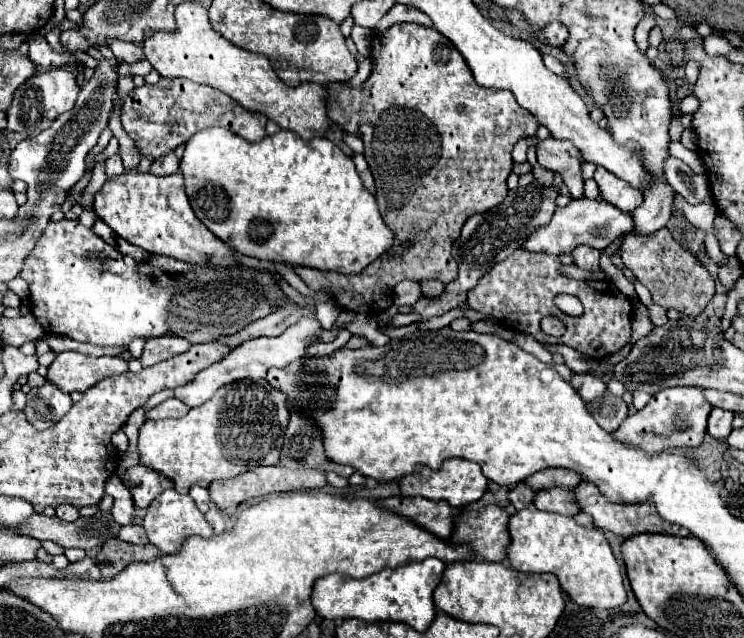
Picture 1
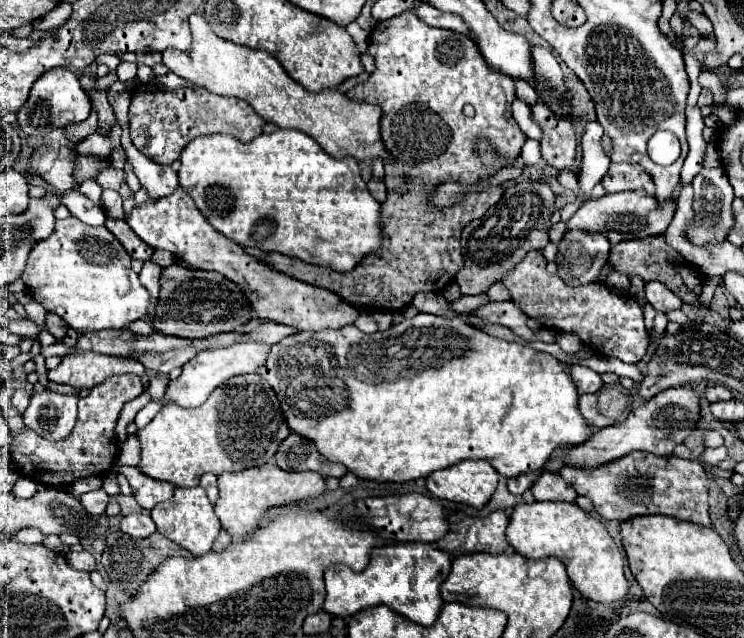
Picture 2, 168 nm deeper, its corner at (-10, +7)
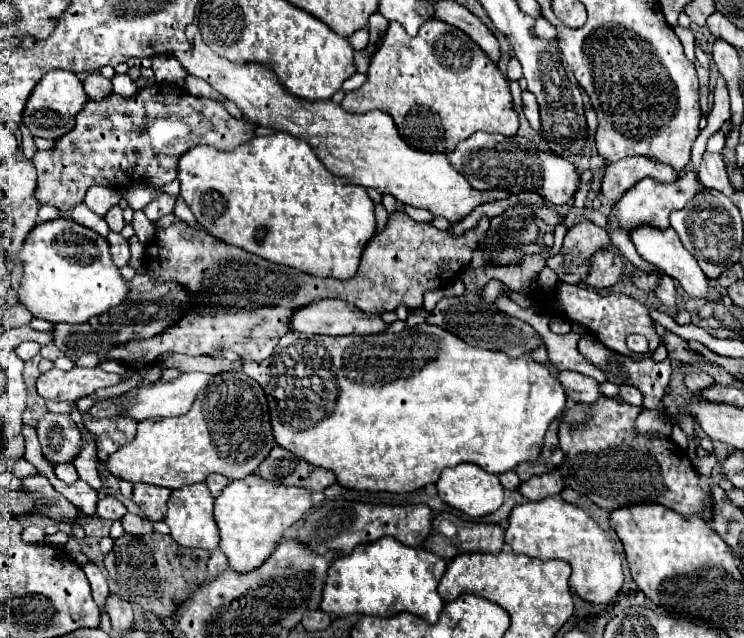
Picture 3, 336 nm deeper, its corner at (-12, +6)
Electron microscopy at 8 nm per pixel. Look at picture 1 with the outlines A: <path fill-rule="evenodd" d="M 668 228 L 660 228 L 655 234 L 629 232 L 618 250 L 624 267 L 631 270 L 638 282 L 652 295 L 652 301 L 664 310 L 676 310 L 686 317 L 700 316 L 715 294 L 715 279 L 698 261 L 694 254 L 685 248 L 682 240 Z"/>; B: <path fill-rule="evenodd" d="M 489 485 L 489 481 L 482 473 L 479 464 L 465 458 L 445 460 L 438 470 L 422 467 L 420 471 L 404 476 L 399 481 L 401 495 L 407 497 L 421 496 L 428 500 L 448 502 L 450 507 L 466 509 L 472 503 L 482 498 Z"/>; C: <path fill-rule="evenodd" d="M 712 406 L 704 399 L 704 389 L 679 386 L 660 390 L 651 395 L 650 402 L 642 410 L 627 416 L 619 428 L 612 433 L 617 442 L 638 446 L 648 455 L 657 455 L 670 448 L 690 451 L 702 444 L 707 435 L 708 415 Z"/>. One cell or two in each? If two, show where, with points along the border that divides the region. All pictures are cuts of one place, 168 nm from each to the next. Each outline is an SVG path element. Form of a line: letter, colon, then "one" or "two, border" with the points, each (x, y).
A: one
B: one
C: one

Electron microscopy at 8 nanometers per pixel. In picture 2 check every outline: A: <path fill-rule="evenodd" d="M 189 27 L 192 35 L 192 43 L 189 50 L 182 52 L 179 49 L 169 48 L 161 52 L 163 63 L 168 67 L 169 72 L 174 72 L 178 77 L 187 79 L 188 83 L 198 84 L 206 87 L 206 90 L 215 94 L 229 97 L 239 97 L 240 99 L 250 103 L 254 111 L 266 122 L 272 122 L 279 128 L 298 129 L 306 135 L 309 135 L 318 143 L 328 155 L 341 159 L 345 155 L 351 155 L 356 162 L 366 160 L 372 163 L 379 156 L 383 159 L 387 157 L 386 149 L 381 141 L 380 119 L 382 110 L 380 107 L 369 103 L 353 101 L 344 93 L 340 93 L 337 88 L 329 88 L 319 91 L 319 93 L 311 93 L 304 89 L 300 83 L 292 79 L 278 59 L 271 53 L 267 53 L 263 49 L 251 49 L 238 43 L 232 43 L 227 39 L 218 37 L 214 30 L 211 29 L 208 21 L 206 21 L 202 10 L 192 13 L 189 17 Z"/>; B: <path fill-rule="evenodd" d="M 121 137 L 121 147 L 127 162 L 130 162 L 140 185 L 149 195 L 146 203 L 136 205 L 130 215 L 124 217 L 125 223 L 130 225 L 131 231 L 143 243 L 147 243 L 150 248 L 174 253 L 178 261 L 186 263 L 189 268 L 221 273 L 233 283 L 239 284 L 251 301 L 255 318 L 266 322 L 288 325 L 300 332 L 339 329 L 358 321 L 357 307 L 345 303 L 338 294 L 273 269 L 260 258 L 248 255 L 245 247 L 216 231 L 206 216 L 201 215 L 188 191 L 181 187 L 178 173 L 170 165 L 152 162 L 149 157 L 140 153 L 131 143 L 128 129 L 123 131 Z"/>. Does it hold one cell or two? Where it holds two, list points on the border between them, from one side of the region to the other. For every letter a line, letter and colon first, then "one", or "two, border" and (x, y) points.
A: one
B: two, border (180, 185), (169, 194), (149, 199)

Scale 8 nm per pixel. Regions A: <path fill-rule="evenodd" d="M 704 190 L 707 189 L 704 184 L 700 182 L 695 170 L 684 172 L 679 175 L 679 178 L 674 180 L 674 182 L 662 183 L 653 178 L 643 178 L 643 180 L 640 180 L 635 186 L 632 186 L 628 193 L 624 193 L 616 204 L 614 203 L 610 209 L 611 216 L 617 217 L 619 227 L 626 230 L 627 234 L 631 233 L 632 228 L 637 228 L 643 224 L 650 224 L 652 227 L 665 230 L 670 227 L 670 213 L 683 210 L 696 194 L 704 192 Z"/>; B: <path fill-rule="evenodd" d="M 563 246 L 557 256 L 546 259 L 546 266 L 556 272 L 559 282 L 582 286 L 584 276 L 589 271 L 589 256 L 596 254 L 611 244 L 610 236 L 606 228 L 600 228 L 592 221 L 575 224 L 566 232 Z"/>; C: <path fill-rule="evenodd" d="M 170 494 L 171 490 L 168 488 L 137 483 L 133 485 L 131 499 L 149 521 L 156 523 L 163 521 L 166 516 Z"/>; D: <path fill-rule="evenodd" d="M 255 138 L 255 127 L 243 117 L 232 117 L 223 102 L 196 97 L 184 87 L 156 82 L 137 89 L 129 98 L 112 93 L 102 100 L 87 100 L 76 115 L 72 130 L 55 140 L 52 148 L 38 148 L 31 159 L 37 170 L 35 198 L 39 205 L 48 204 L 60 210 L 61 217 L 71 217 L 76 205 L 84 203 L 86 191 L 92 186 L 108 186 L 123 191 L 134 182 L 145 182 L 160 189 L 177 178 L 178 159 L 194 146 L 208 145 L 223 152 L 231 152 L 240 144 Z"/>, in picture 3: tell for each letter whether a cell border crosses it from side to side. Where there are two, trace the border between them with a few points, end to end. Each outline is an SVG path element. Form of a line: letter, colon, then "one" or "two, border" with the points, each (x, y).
A: one
B: one
C: one
D: one

